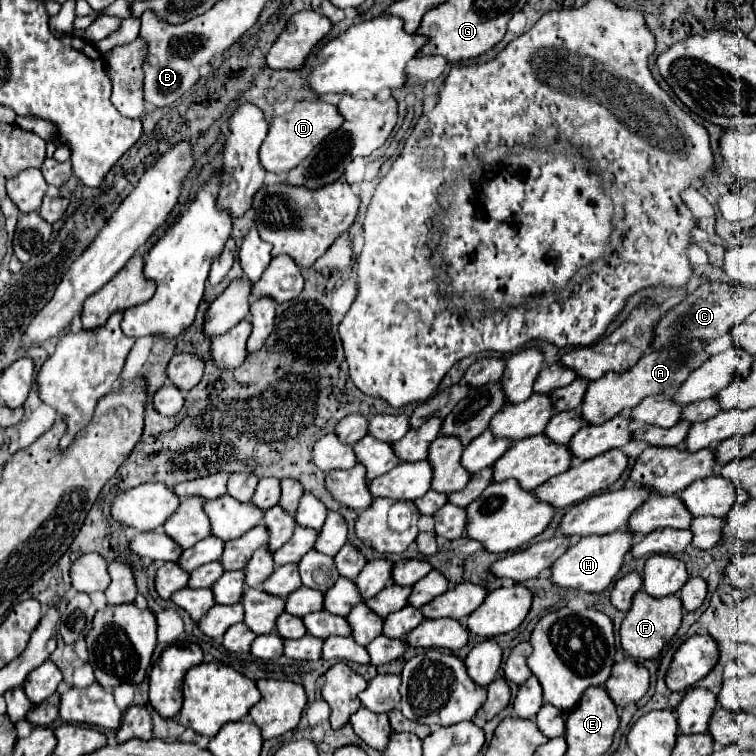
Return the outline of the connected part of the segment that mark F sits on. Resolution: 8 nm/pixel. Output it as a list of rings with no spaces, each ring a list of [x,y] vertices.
[[[636,592],[632,600],[632,608],[626,612],[626,618],[620,628],[622,648],[632,658],[650,660],[662,652],[662,648],[670,642],[670,638],[678,632],[682,622],[682,602],[678,596],[664,596],[652,598],[646,592]]]

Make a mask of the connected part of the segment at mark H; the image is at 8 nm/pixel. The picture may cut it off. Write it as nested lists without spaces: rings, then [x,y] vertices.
[[[618,530],[608,536],[588,536],[584,540],[578,540],[552,564],[550,582],[558,588],[602,592],[614,580],[630,546],[632,546],[632,534],[628,530]]]

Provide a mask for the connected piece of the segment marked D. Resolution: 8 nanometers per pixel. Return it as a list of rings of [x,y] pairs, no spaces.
[[[300,100],[294,104],[294,108],[284,114],[274,118],[274,122],[270,124],[270,132],[260,148],[260,162],[268,172],[288,172],[292,168],[296,168],[330,132],[334,132],[336,128],[340,128],[342,124],[342,116],[338,112],[338,108],[334,104],[326,104],[322,100]]]

